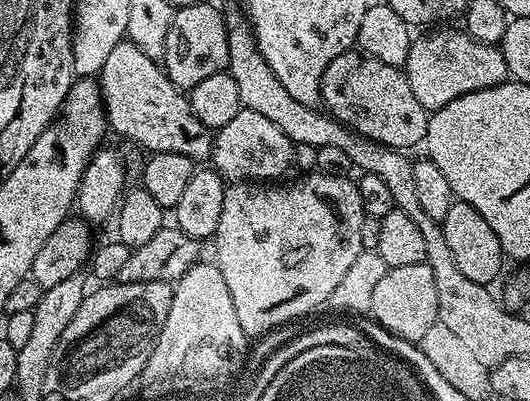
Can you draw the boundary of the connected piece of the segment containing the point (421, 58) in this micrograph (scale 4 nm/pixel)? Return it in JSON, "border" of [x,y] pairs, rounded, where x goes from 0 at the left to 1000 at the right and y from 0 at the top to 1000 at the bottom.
{"border":[[[836,65],[830,70],[836,70],[828,75],[830,70],[819,72],[821,77],[815,87],[806,85],[802,90],[787,90],[779,110],[770,125],[770,145],[764,147],[762,162],[760,162],[760,177],[764,185],[764,192],[770,200],[770,212],[775,217],[775,229],[783,239],[783,244],[789,247],[791,259],[798,264],[798,269],[808,277],[808,279],[819,279],[828,272],[832,272],[836,264],[843,262],[845,254],[857,252],[858,244],[870,242],[877,232],[889,232],[894,229],[896,224],[908,224],[908,222],[923,222],[923,219],[932,219],[938,212],[945,212],[955,207],[962,197],[962,180],[960,170],[957,165],[957,155],[953,155],[953,140],[947,135],[945,122],[940,112],[930,112],[930,110],[919,110],[919,107],[904,107],[896,105],[894,97],[889,97],[885,87],[881,87],[875,77],[875,72],[864,70],[840,70],[847,65]]]}

